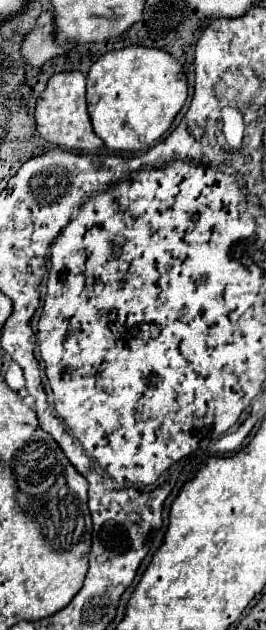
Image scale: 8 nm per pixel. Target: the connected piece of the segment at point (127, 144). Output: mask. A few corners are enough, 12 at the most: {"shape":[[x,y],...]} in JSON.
{"shape":[[125,47],[87,73],[113,153],[153,147],[187,99],[165,51]]}

